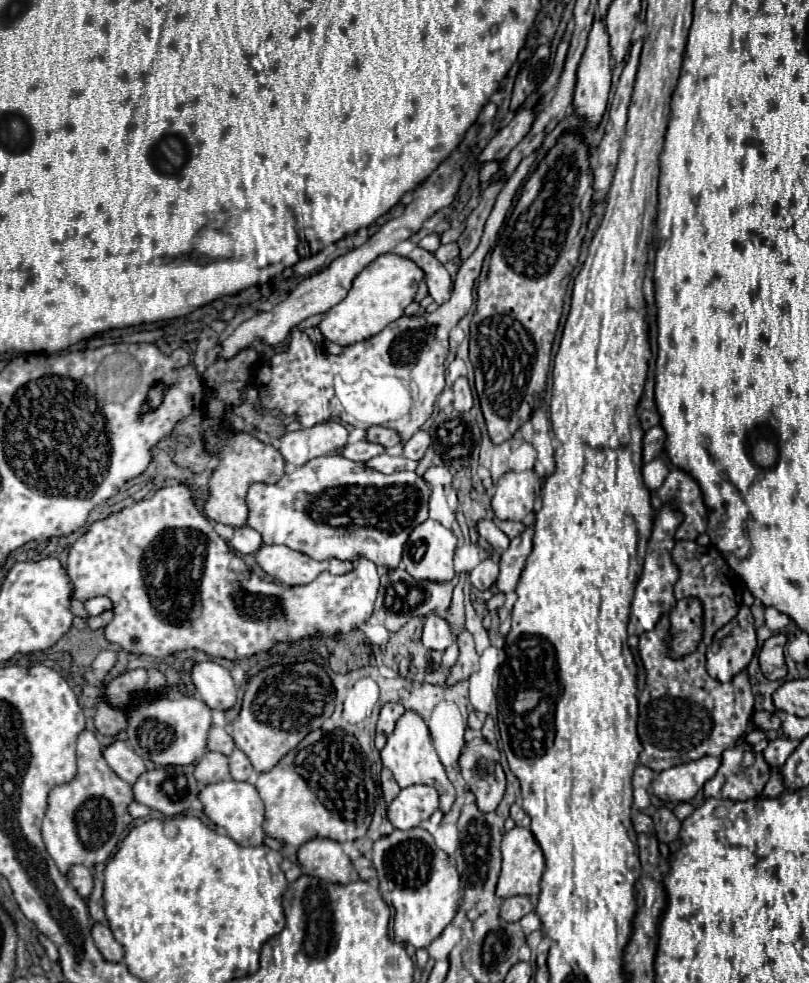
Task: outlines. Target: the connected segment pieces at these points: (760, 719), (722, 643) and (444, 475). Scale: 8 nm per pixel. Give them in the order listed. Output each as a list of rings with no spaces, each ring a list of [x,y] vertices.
[[[759,710],[759,712],[753,712],[753,722],[757,728],[761,730],[779,730],[781,728],[781,718],[771,714],[771,712],[765,712],[765,710]]]
[[[742,605],[737,616],[715,634],[713,644],[707,648],[707,672],[711,678],[727,682],[731,680],[731,676],[747,668],[757,648],[753,623],[750,608]]]
[[[433,466],[423,476],[431,486],[451,486],[451,474],[443,466]]]

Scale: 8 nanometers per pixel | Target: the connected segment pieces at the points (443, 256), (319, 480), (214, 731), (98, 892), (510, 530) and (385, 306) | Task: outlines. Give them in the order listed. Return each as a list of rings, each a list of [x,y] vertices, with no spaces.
[[[457,242],[443,244],[443,246],[435,252],[435,258],[437,258],[439,262],[443,262],[443,264],[447,264],[449,260],[453,260],[453,258],[457,258],[457,256],[459,256],[459,246],[457,246]]]
[[[331,454],[309,460],[295,472],[285,474],[277,484],[253,484],[247,492],[247,526],[257,530],[265,544],[285,544],[291,550],[311,556],[313,560],[337,558],[353,562],[363,556],[391,574],[401,562],[403,546],[409,534],[415,526],[427,520],[429,496],[429,484],[415,472],[381,474],[377,470],[369,470],[363,462],[353,462],[339,454]]]
[[[213,726],[213,728],[209,730],[207,748],[213,750],[213,752],[221,752],[221,754],[229,756],[229,754],[235,750],[235,742],[233,742],[233,738],[229,736],[229,732],[227,732],[225,728]]]
[[[95,878],[95,888],[89,896],[87,906],[89,906],[89,914],[95,922],[107,922],[105,910],[103,910],[103,882],[99,878]]]
[[[505,520],[505,522],[497,522],[497,526],[509,536],[509,538],[515,538],[515,536],[519,536],[523,530],[525,530],[525,526],[521,524],[521,522],[511,522],[511,520]]]
[[[383,254],[371,266],[367,266],[353,282],[345,300],[325,312],[325,318],[319,324],[319,330],[325,338],[339,346],[367,340],[379,334],[387,324],[403,316],[403,310],[415,300],[419,282],[425,278],[425,272],[409,258],[397,254]]]

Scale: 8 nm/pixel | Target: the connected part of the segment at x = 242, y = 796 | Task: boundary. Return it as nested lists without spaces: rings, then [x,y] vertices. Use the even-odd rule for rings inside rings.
[[[223,780],[217,784],[209,784],[199,792],[199,800],[205,808],[205,814],[217,824],[227,830],[227,834],[239,844],[239,846],[261,846],[265,840],[263,830],[263,818],[265,818],[265,806],[249,782],[235,782],[235,780]]]

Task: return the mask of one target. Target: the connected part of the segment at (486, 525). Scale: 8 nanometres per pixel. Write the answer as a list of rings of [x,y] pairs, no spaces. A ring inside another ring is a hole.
[[[479,520],[477,522],[477,532],[481,538],[485,538],[493,548],[501,548],[505,550],[509,546],[509,538],[495,526],[493,520]]]

